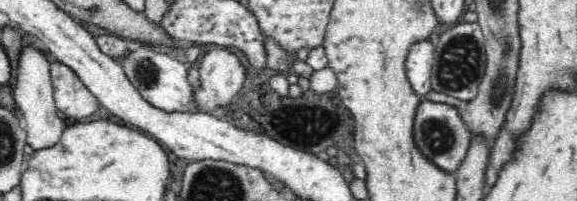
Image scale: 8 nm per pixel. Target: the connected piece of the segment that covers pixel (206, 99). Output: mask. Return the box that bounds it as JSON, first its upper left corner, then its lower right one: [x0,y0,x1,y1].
[194,48,246,113]

